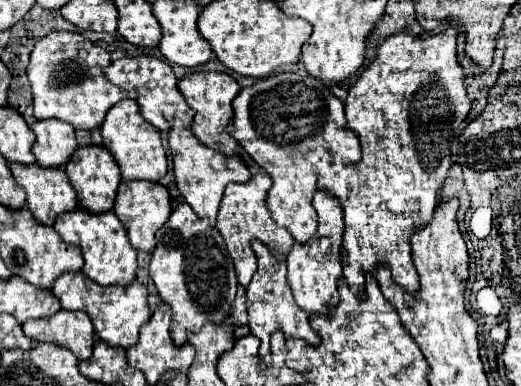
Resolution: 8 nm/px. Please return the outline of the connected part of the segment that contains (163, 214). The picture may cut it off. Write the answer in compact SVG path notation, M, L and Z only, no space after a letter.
M122 182L118 188L114 212L128 230L128 238L136 250L152 252L156 246L156 232L164 226L164 222L170 218L172 206L170 206L170 194L168 190L158 182Z

